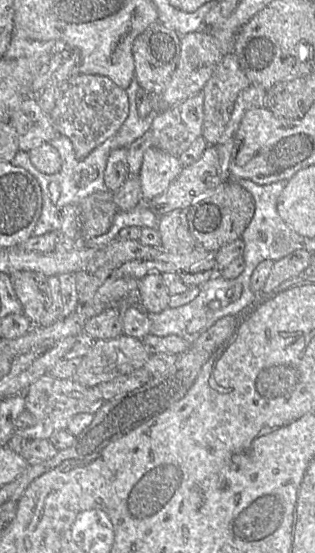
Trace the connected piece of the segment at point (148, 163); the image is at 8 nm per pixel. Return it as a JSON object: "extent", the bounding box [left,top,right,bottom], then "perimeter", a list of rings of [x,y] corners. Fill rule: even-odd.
{"extent":[138,147,183,203],"perimeter":[[[151,147],[144,152],[138,173],[141,184],[141,201],[149,203],[162,194],[183,169],[179,158]]]}

